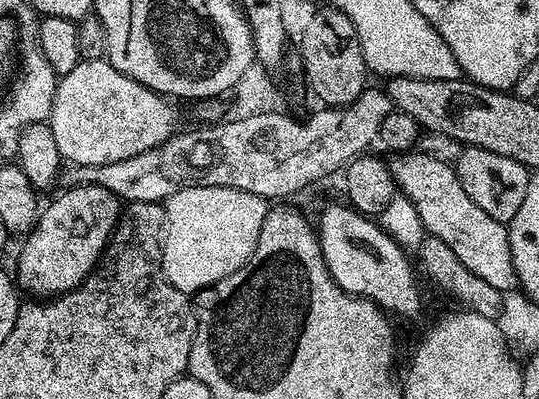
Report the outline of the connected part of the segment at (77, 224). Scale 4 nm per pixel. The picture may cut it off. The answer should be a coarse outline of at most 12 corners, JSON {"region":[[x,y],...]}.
{"region":[[111,190],[40,209],[16,279],[37,298],[82,284],[117,227]]}

